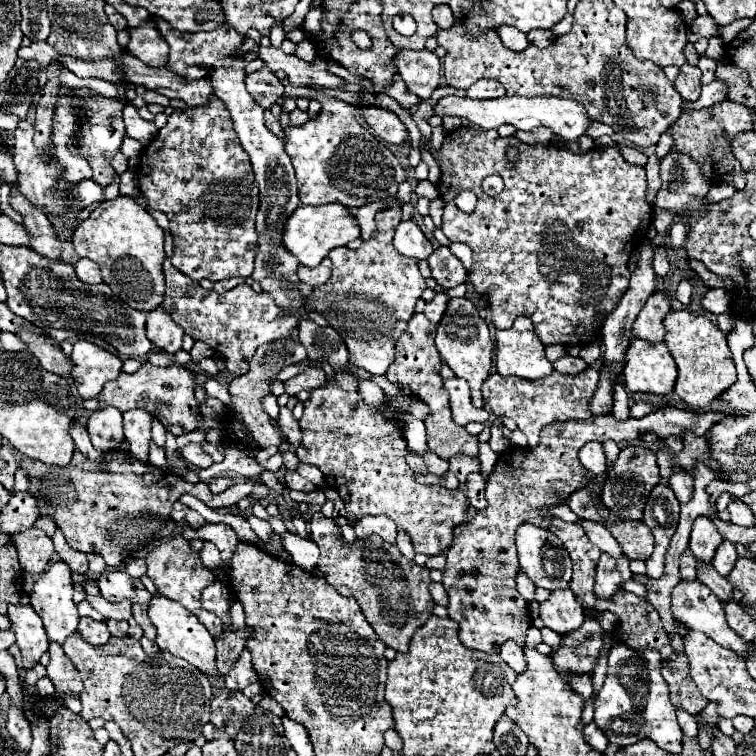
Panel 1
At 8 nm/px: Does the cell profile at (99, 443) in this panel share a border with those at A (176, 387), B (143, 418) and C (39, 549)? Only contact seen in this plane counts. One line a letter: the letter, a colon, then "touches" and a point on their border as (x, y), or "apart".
A: touches (111, 406)
B: touches (122, 427)
C: apart

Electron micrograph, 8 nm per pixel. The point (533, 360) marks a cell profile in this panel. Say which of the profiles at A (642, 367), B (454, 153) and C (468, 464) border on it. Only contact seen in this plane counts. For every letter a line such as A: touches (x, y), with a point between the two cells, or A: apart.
A: apart
B: touches (532, 326)
C: apart

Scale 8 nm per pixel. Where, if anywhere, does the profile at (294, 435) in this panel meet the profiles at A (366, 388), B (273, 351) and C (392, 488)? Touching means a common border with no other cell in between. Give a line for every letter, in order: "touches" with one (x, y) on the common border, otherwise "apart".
A: apart
B: touches (279, 430)
C: touches (301, 435)

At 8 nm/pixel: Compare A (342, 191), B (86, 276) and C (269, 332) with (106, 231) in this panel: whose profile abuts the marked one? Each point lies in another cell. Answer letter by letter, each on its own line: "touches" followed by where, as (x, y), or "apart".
A: apart
B: touches (96, 264)
C: touches (164, 282)

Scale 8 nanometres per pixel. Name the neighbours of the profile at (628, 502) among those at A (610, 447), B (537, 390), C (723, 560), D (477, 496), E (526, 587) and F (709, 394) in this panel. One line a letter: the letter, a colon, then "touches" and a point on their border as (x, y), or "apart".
A: touches (614, 461)
B: apart
C: apart
D: apart
E: apart
F: apart

